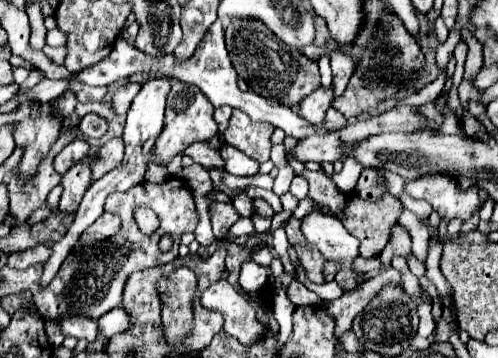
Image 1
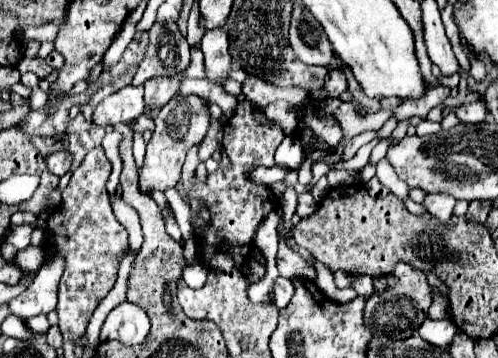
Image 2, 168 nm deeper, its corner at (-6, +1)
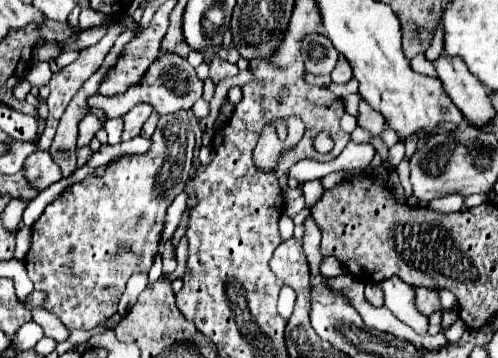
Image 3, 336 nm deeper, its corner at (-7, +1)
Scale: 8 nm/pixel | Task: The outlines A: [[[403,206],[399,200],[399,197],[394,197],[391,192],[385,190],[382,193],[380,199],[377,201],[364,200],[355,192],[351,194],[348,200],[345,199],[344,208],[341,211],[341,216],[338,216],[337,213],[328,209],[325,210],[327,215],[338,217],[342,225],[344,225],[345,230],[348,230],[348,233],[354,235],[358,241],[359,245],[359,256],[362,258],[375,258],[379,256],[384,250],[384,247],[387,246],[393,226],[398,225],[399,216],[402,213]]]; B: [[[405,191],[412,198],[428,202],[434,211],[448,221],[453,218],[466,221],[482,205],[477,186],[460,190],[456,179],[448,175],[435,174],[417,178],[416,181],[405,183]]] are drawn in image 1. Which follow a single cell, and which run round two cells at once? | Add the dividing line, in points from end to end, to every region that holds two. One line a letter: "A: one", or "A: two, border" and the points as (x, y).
A: one
B: one

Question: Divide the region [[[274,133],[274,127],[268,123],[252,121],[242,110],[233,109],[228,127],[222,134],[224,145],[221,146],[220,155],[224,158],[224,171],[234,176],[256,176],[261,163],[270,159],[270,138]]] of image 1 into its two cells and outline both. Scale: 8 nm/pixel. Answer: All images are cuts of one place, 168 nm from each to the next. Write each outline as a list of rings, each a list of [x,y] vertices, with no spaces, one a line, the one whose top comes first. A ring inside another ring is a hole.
[[[233,109],[222,138],[229,146],[259,163],[265,163],[270,159],[270,138],[273,133],[274,127],[271,124],[252,121],[242,110]]]
[[[226,143],[219,150],[221,157],[224,158],[224,171],[234,174],[234,176],[254,177],[258,174],[261,163],[247,154]]]

